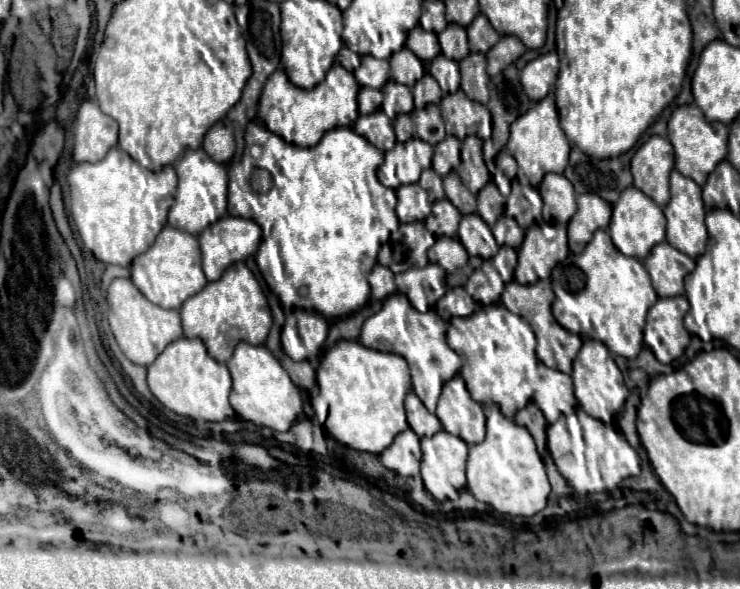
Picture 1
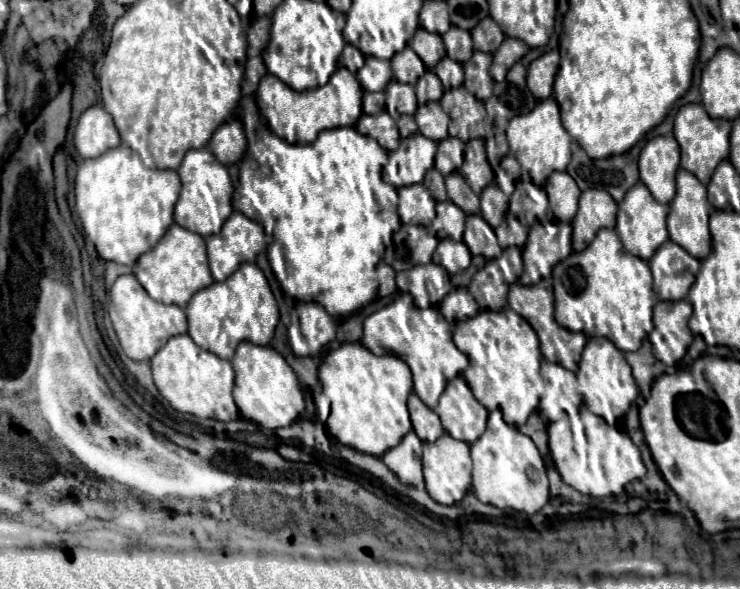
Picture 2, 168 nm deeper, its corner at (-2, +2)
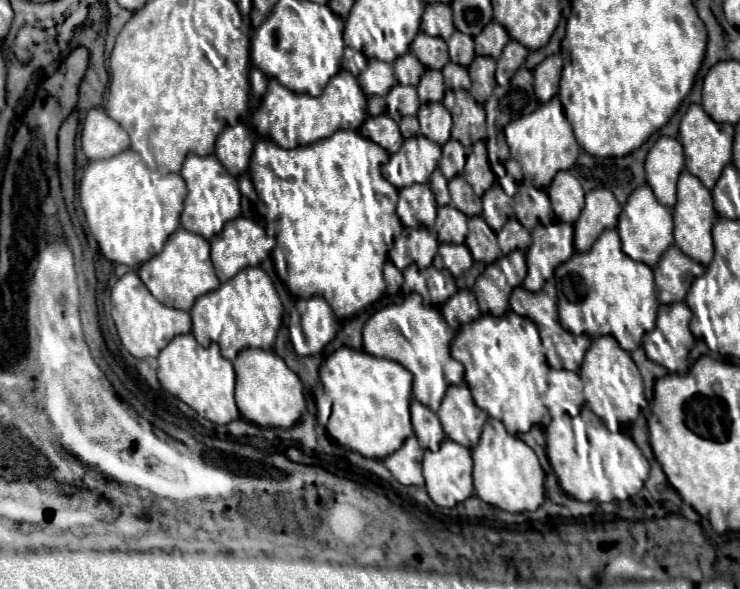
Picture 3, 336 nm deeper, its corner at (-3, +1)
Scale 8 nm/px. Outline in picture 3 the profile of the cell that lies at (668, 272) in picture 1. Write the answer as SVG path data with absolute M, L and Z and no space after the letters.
M671 245L659 259L655 273L655 289L661 303L683 301L693 279L703 275L705 267L689 259L679 247Z

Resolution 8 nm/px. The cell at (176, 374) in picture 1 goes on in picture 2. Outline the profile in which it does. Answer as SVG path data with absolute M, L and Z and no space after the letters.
M188 334L170 338L166 346L154 354L150 366L158 392L170 402L172 408L194 414L198 418L214 418L220 422L238 418L238 408L232 400L234 370L230 362L202 350Z

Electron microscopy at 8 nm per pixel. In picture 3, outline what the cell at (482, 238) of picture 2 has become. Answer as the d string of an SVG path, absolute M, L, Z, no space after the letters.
M483 217L469 219L469 233L467 233L465 245L469 247L475 261L495 263L503 255L499 245L497 245L495 231L485 223Z

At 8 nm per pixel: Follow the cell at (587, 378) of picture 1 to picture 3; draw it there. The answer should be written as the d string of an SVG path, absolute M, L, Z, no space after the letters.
M611 335L595 337L591 347L585 353L579 375L585 383L585 401L587 407L605 423L613 425L613 429L623 427L637 419L641 410L648 406L644 395L644 385L639 369L635 367L631 355L619 347L619 343Z

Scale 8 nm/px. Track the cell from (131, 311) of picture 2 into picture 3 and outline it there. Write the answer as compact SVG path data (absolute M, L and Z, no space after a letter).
M137 273L123 275L115 287L111 289L111 317L115 321L119 339L123 347L135 357L135 359L149 359L157 357L159 351L177 335L191 331L191 317L187 311L169 309L163 303L159 303L149 289L141 283Z

